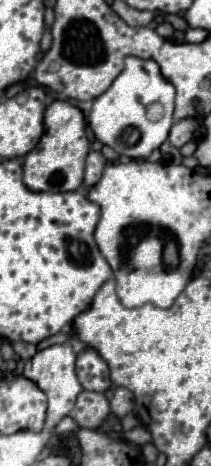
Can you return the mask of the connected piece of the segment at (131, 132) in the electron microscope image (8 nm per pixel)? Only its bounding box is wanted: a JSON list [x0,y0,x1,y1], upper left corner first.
[89,56,175,158]

